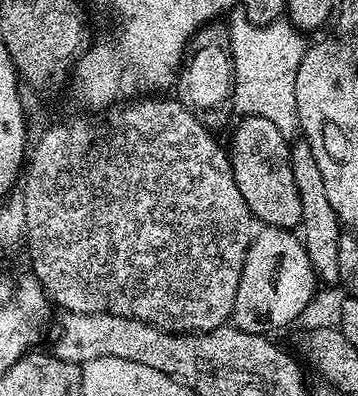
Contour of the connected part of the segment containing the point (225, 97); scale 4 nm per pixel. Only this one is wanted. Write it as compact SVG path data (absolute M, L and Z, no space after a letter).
M219 19L209 25L202 25L192 35L190 48L189 56L177 74L177 99L196 117L207 119L214 109L221 108L223 104L226 106L231 96L231 87L235 79L230 51L231 30Z

